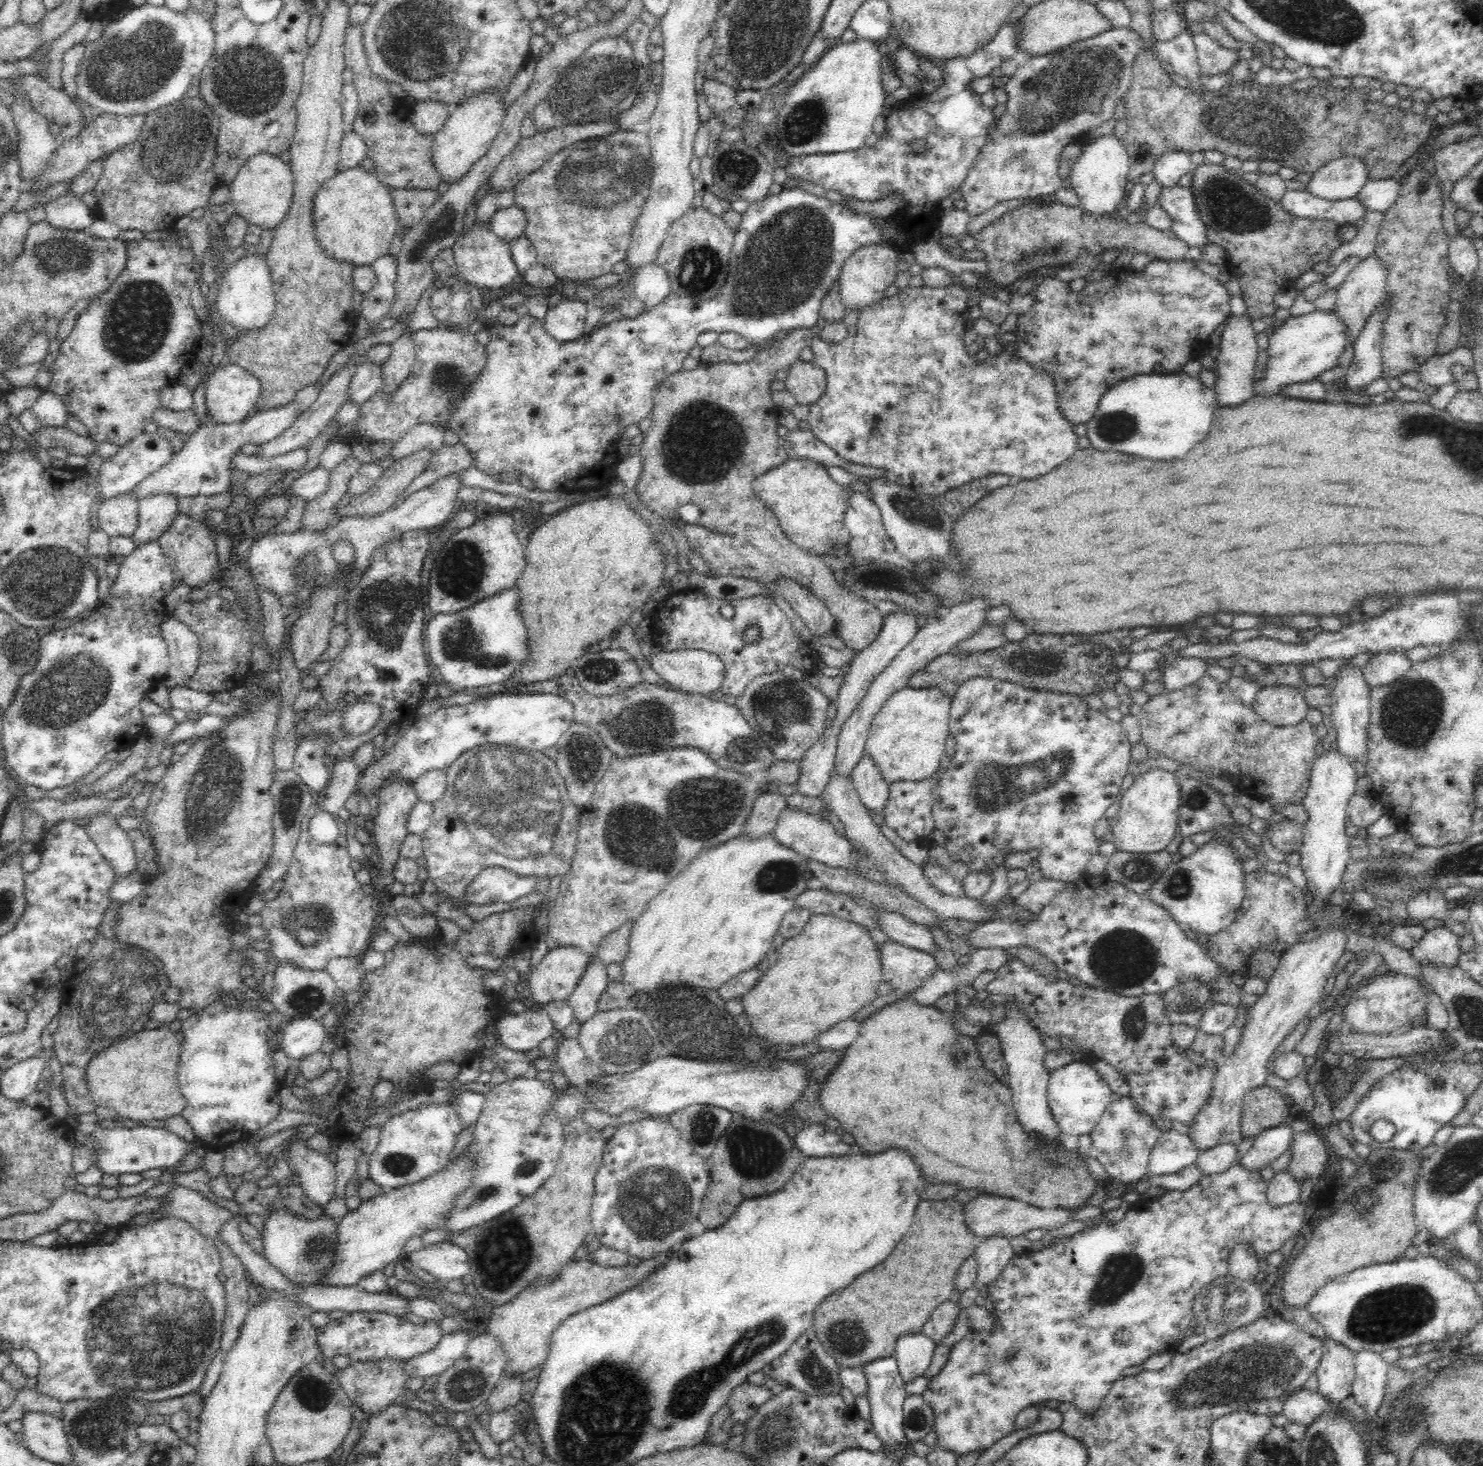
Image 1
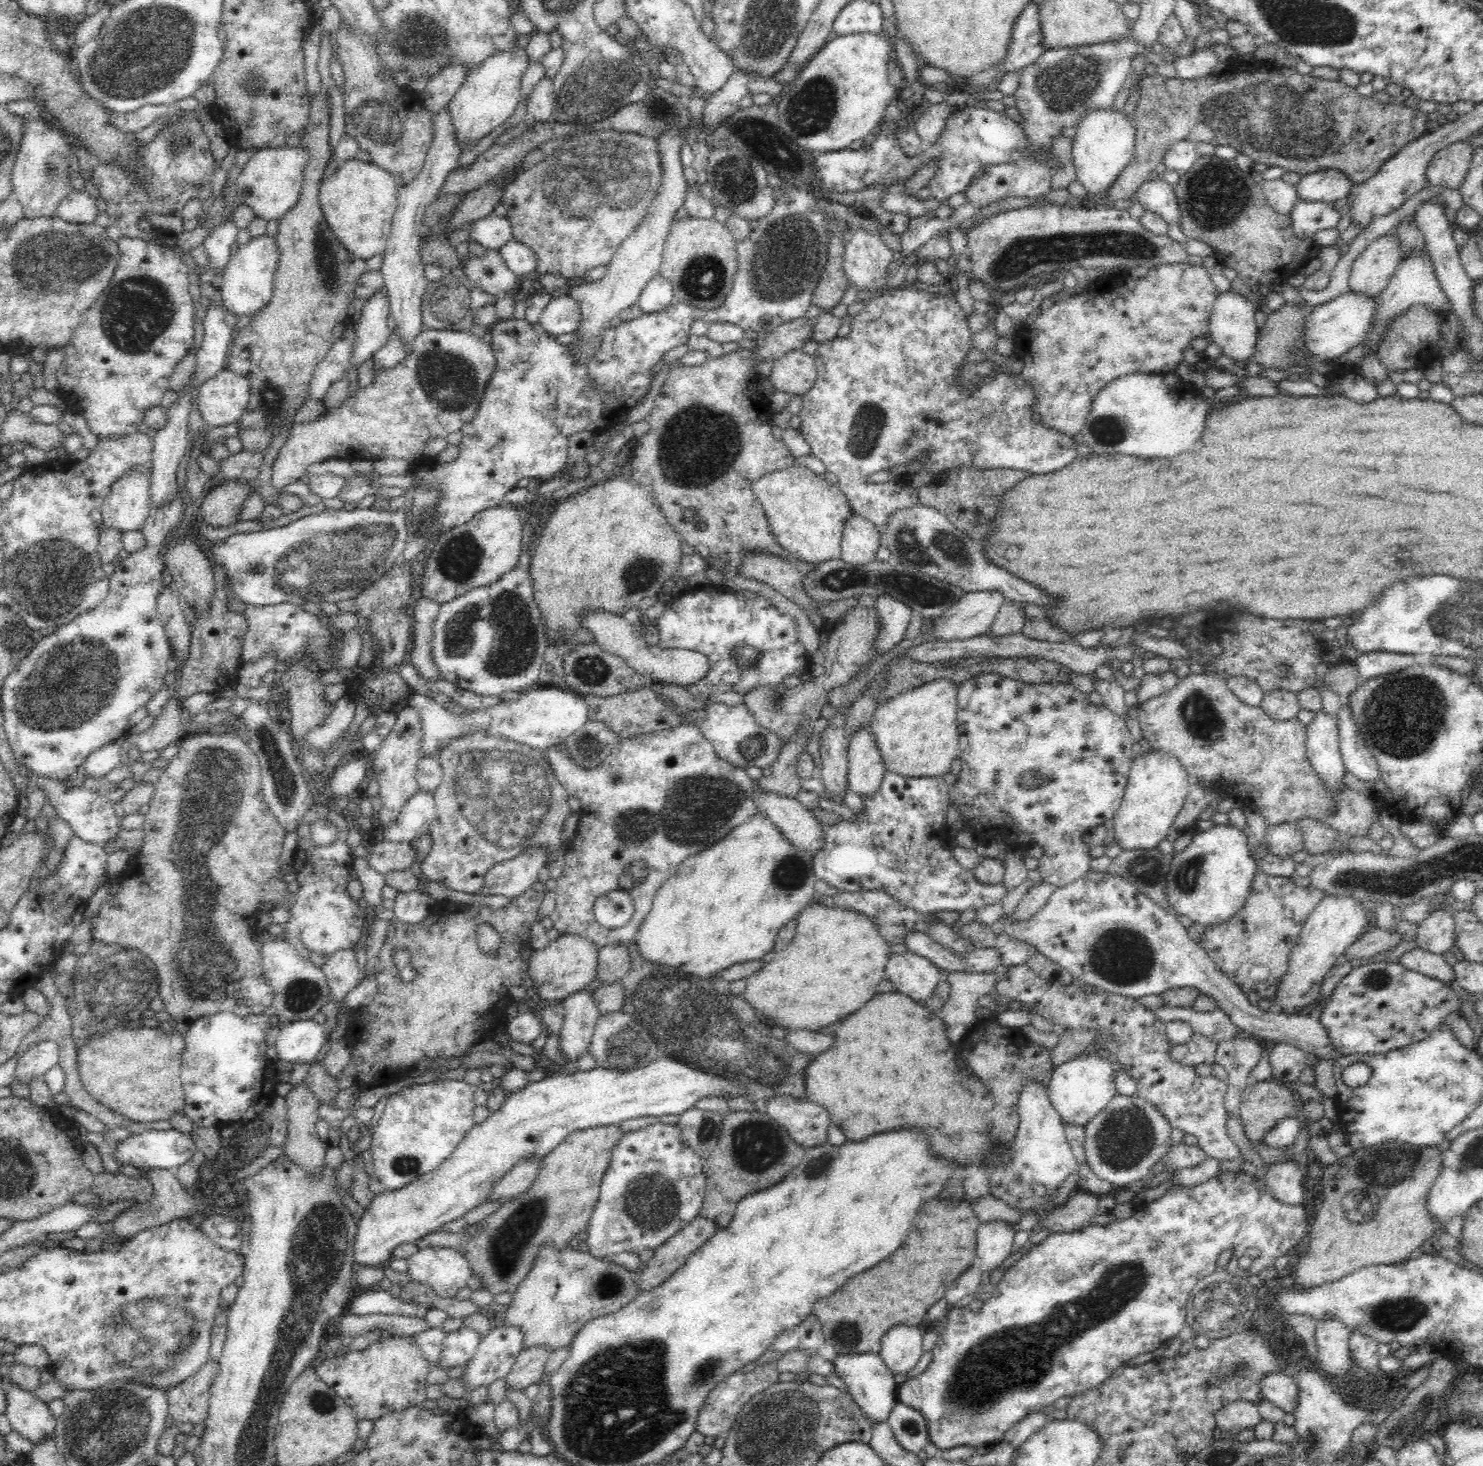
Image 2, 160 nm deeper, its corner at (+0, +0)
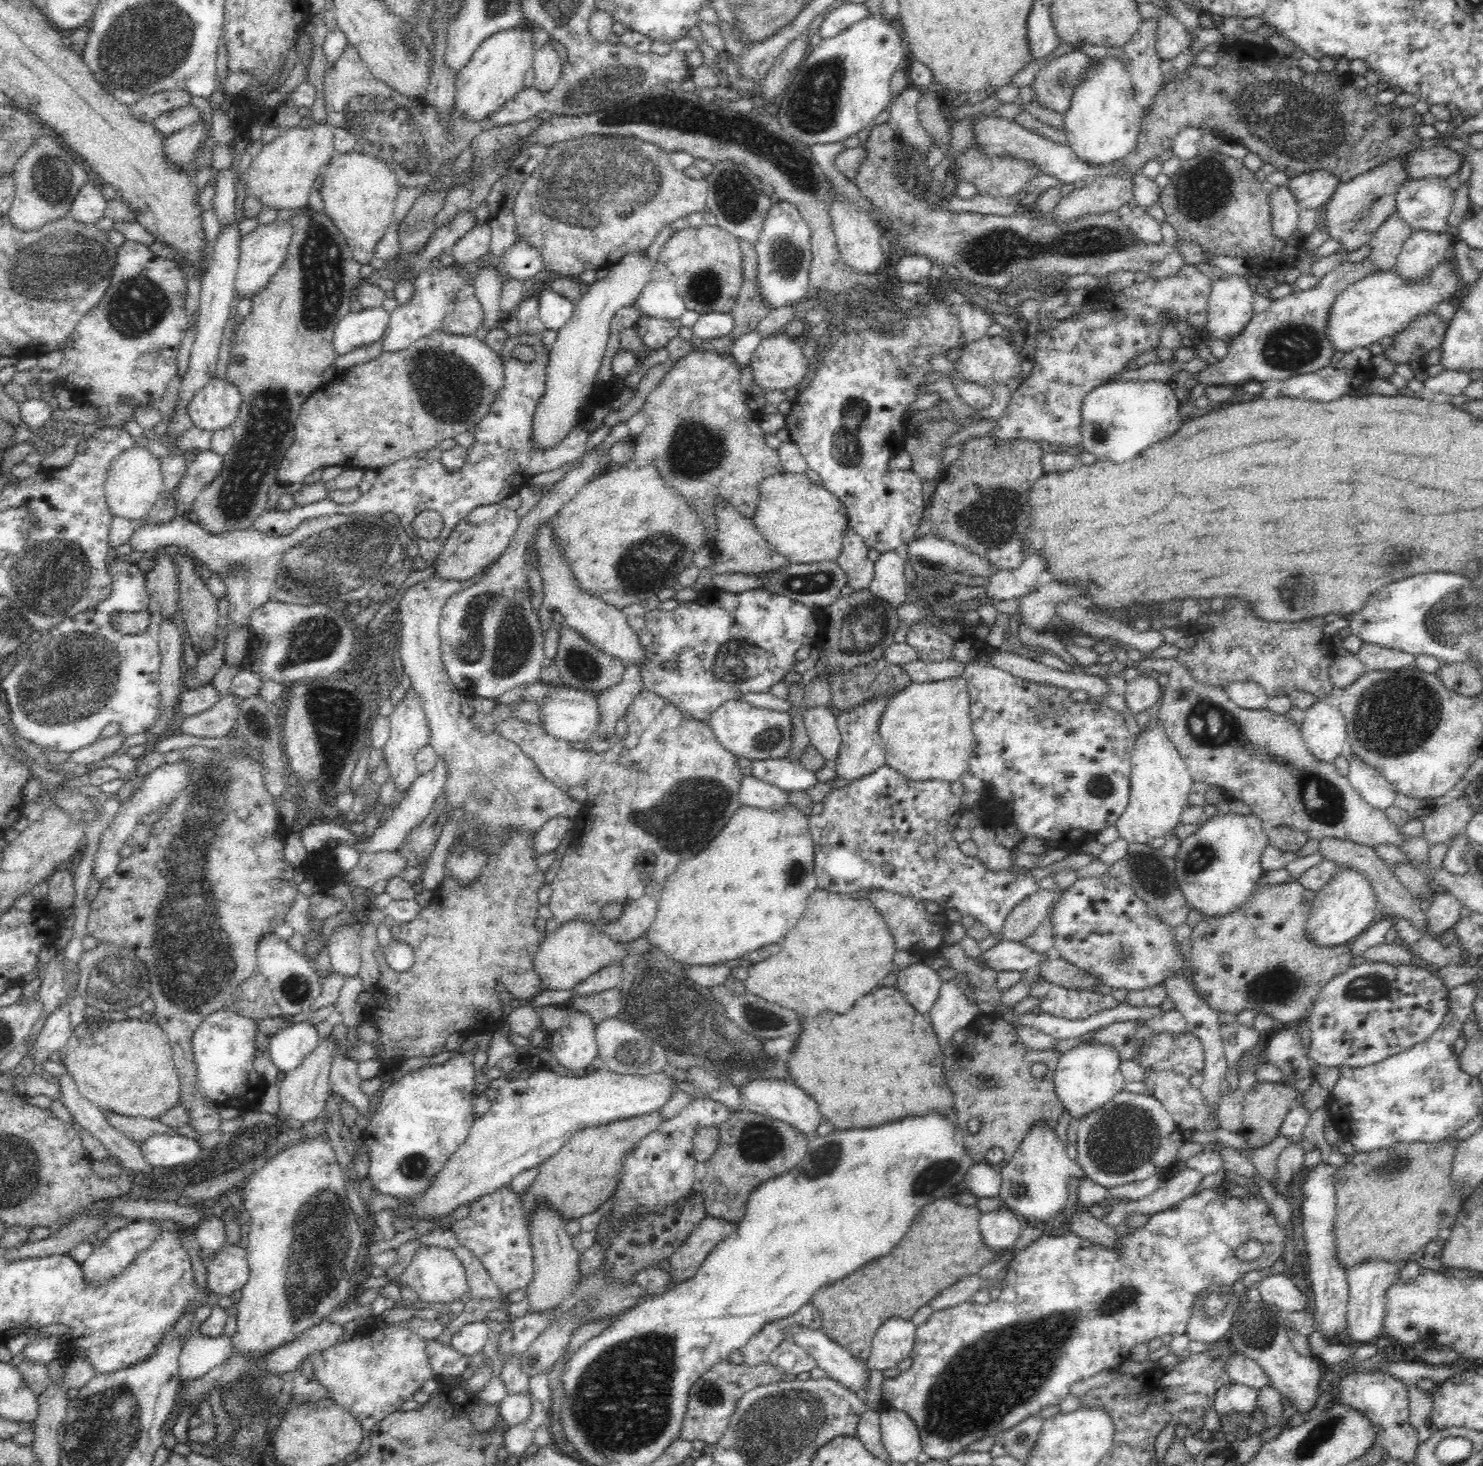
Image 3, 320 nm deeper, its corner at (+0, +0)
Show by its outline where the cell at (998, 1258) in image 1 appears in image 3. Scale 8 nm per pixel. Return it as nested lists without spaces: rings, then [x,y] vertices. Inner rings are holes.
[[[1002,1206],[992,1212],[981,1213],[980,1232],[988,1248],[1002,1250],[1018,1240],[1020,1229],[1025,1223],[1017,1213]]]

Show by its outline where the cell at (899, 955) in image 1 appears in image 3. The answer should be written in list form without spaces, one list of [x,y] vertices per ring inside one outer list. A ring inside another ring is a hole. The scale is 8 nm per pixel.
[[[920,959],[911,966],[896,971],[896,987],[903,992],[908,1003],[920,1014],[931,1012],[943,982],[940,975]]]

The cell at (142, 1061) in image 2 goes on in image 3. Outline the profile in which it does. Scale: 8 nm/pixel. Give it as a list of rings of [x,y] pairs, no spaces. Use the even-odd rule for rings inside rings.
[[[130,1018],[120,1021],[86,1019],[73,1028],[62,1054],[67,1073],[75,1080],[79,1093],[96,1108],[125,1117],[156,1119],[179,1104],[180,1087],[172,1047],[157,1023]]]

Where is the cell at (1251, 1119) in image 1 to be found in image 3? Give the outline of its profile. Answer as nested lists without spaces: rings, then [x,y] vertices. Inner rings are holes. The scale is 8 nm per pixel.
[[[1255,1082],[1242,1100],[1242,1126],[1240,1134],[1250,1148],[1264,1146],[1280,1135],[1280,1127],[1292,1106],[1300,1100],[1300,1095],[1292,1083],[1287,1082]]]

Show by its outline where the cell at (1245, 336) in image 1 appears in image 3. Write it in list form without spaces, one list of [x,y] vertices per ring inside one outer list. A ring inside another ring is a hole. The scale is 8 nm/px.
[[[1223,273],[1212,279],[1204,333],[1230,344],[1255,316],[1254,296],[1250,281],[1242,275]]]

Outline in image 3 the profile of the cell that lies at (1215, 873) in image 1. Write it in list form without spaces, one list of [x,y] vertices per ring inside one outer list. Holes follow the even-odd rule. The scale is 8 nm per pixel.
[[[1229,812],[1225,816],[1217,815],[1204,820],[1193,834],[1181,841],[1175,858],[1177,881],[1186,897],[1186,902],[1194,910],[1200,910],[1205,916],[1212,917],[1225,916],[1242,906],[1252,896],[1254,889],[1259,884],[1260,876],[1266,872],[1260,863],[1260,858],[1268,845],[1268,830],[1264,822],[1252,813],[1244,816]]]

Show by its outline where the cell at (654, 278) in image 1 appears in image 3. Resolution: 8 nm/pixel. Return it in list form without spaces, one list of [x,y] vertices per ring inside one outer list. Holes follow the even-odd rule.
[[[660,278],[644,285],[634,306],[643,315],[670,321],[680,319],[687,310],[674,282],[662,281]]]

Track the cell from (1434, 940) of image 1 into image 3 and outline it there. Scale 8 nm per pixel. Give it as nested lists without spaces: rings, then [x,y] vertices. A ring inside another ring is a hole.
[[[1438,889],[1433,892],[1431,905],[1426,910],[1428,929],[1435,936],[1442,935],[1449,928],[1456,927],[1461,918],[1460,908],[1463,904],[1451,893]]]

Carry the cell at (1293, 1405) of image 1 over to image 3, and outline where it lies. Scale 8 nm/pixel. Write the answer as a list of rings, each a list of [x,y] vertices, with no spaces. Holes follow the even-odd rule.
[[[1233,1353],[1226,1364],[1224,1364],[1224,1371],[1230,1377],[1231,1382],[1246,1384],[1255,1388],[1258,1391],[1260,1386],[1264,1384],[1271,1384],[1270,1379],[1266,1373],[1260,1369],[1258,1363],[1251,1358],[1245,1357],[1240,1353]]]

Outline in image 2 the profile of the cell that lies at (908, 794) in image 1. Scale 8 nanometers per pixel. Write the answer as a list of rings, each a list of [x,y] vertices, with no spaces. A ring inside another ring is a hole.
[[[886,770],[876,793],[862,798],[863,808],[855,813],[856,820],[842,819],[832,825],[821,823],[823,846],[813,856],[813,871],[820,881],[844,892],[881,888],[906,908],[913,908],[922,915],[935,914],[940,910],[956,910],[956,913],[960,914],[966,912],[968,908],[984,909],[1002,901],[1006,896],[1008,888],[1003,882],[998,884],[980,882],[972,869],[960,867],[952,852],[946,850],[944,842],[936,836],[934,830],[945,826],[947,812],[951,806],[950,791],[942,777],[910,778]]]

